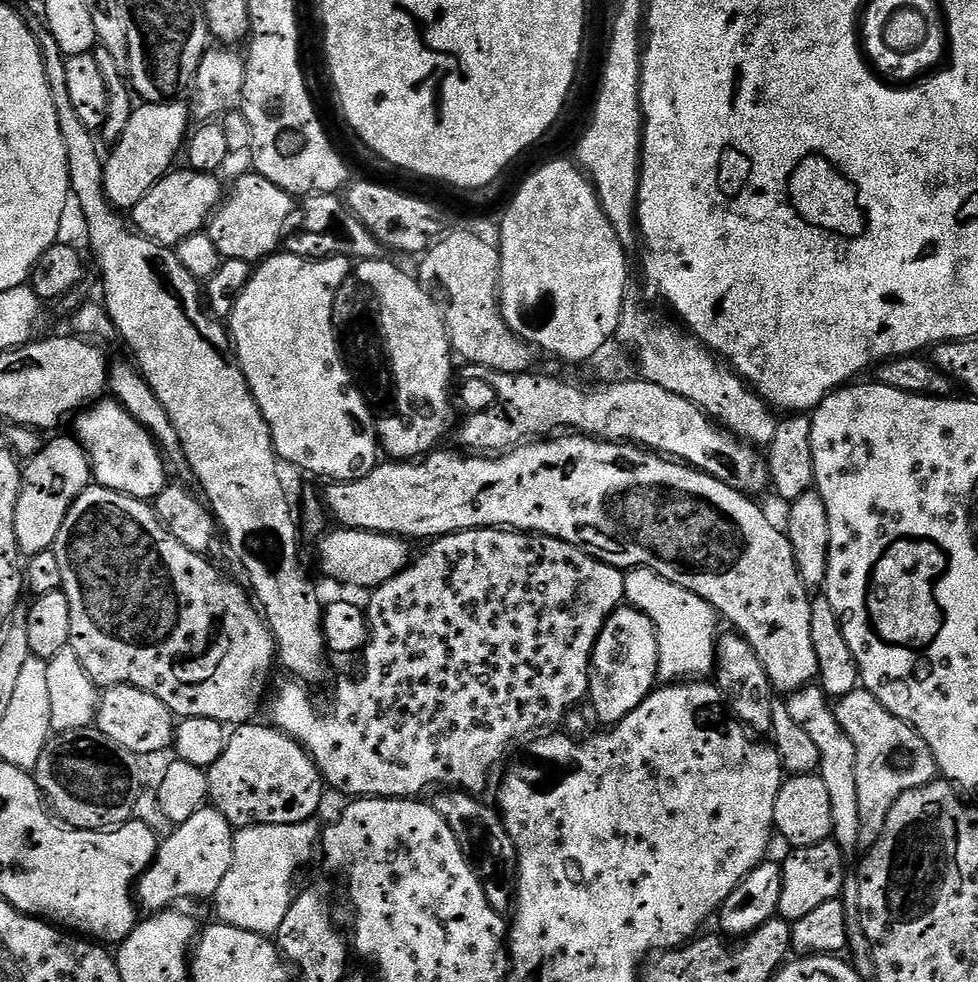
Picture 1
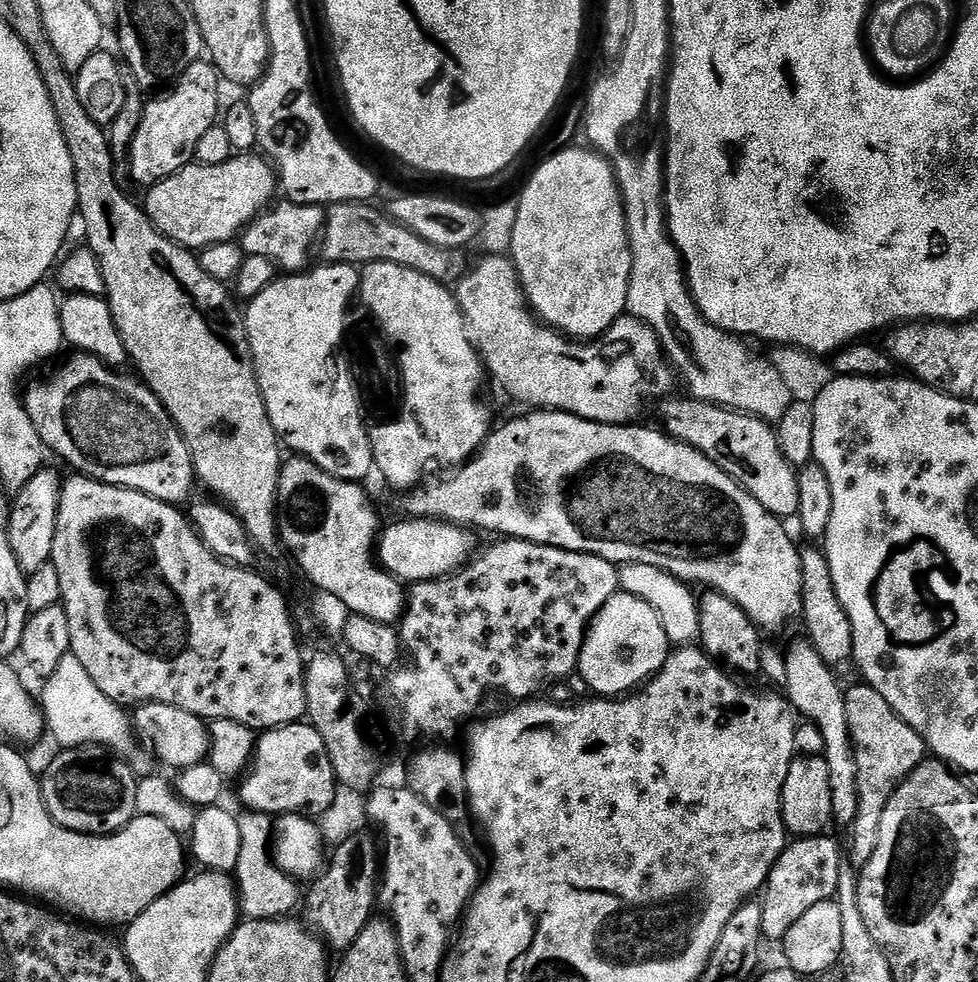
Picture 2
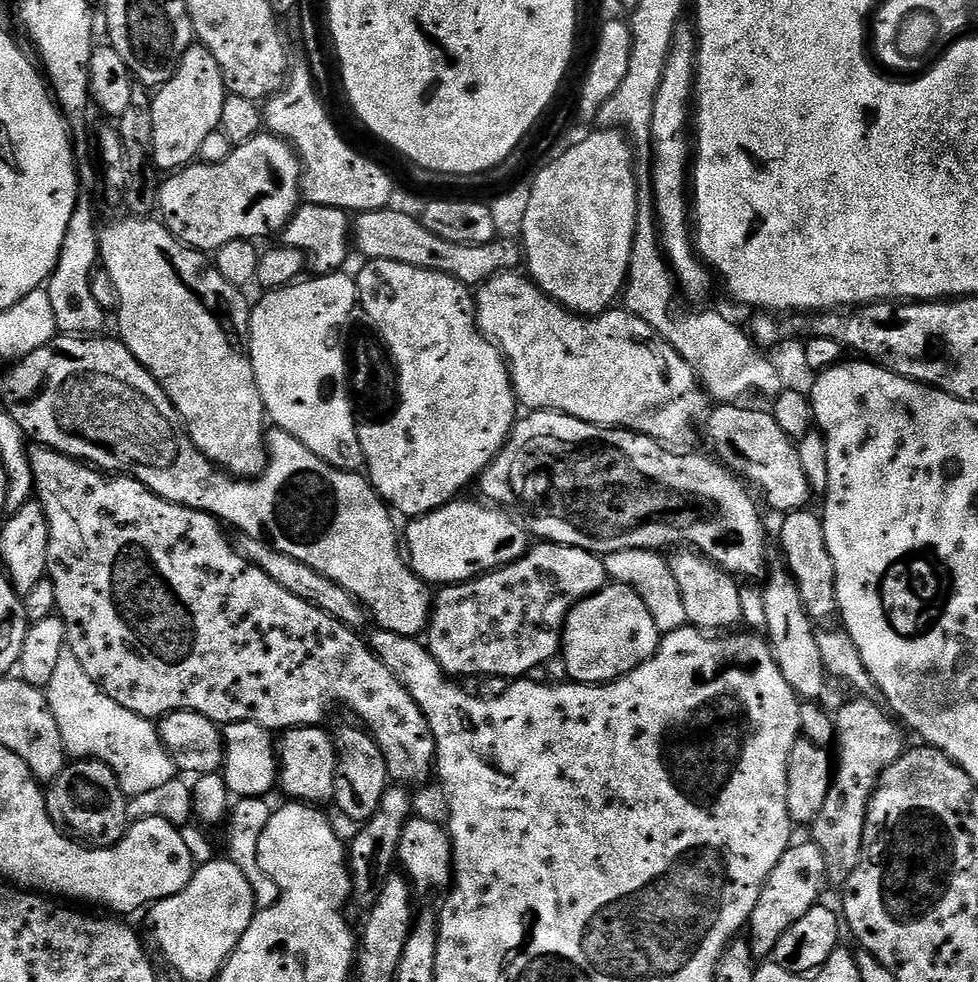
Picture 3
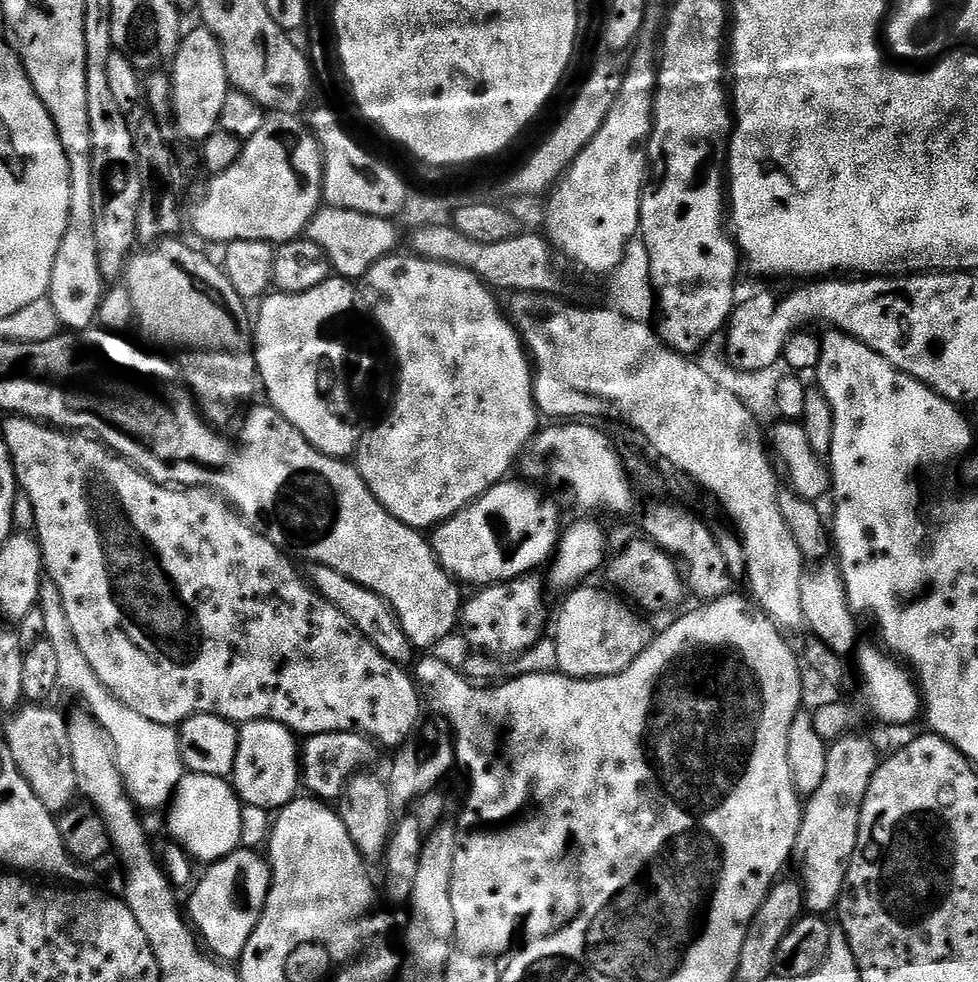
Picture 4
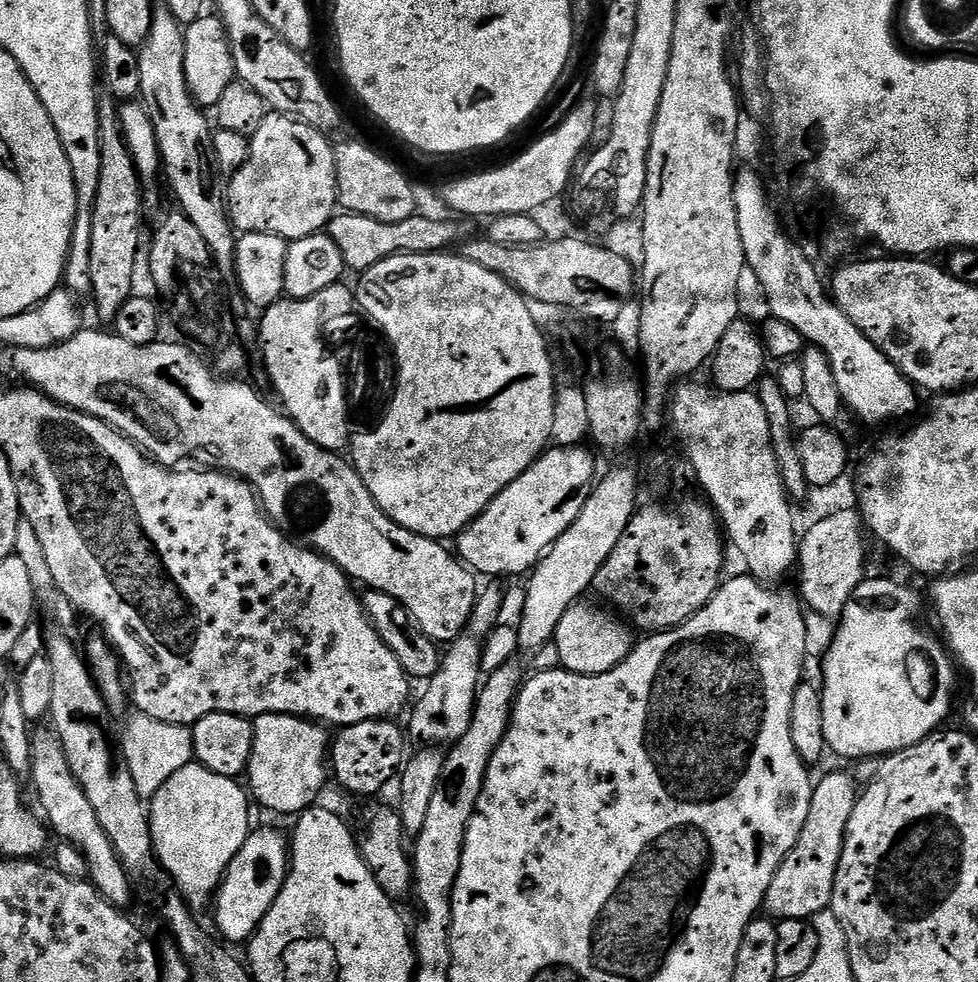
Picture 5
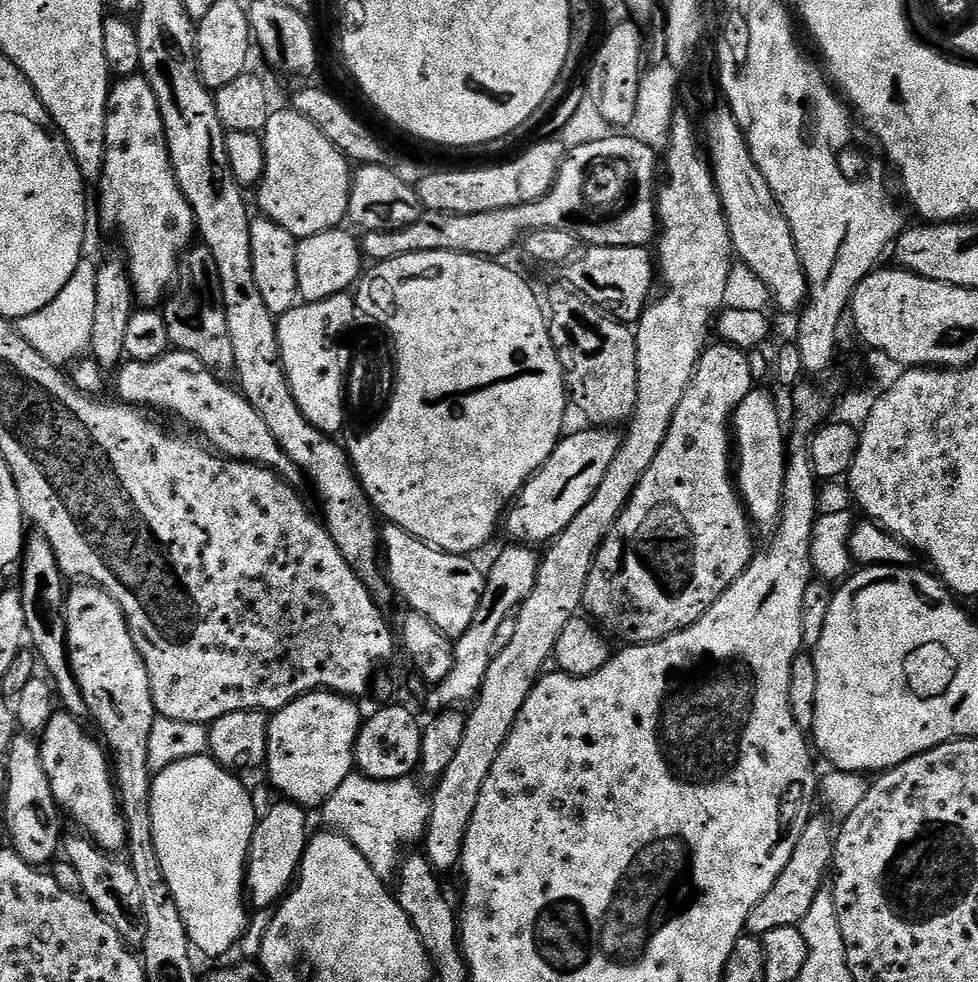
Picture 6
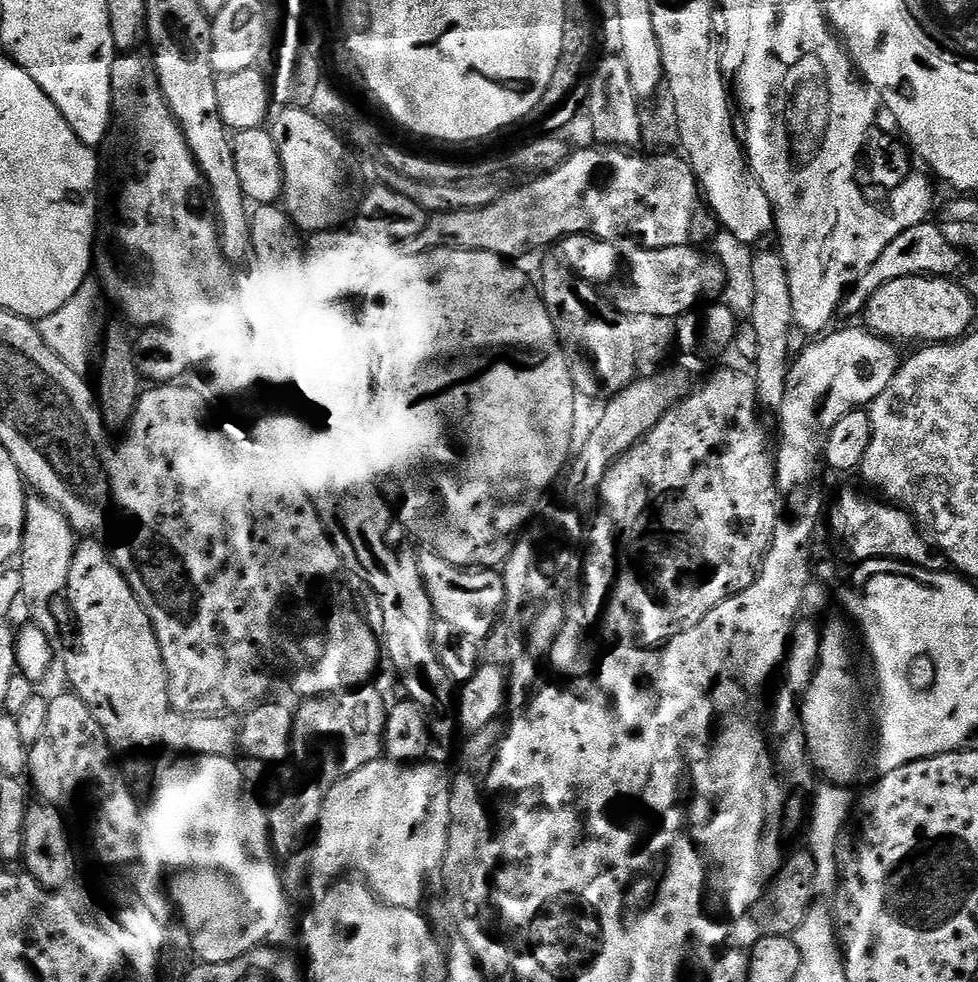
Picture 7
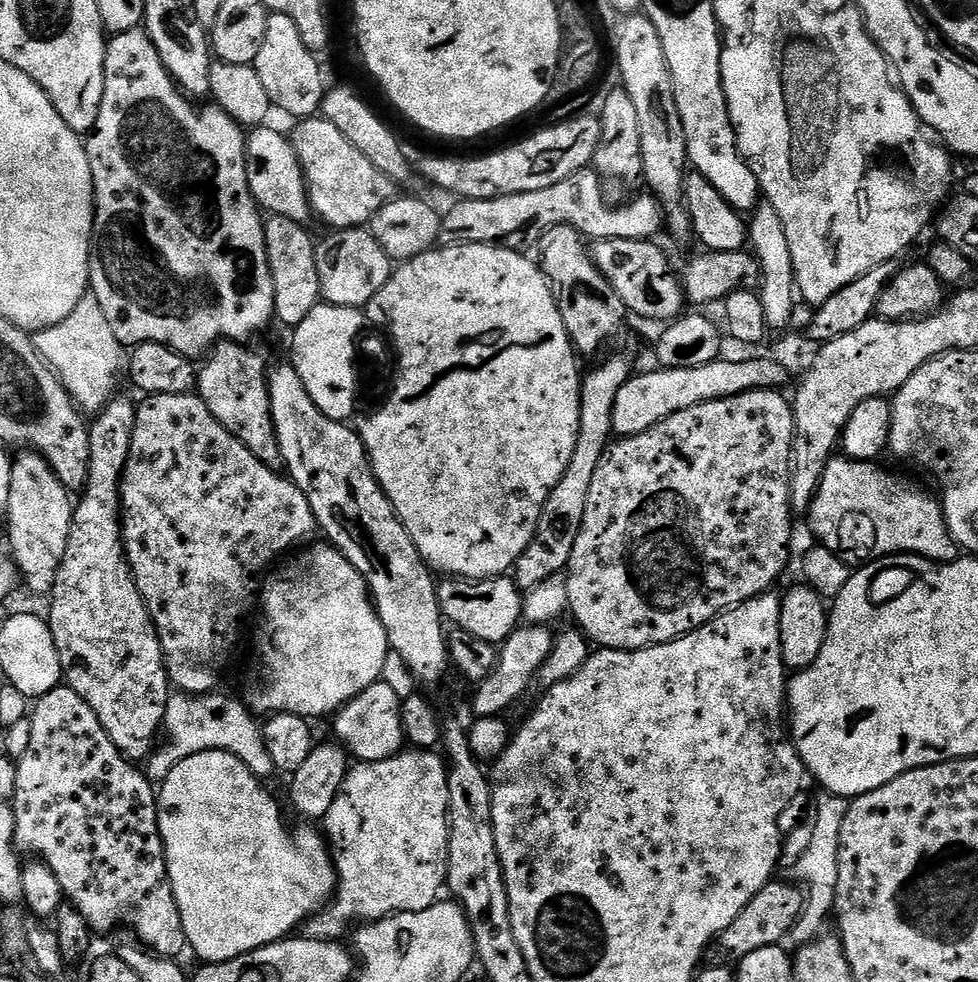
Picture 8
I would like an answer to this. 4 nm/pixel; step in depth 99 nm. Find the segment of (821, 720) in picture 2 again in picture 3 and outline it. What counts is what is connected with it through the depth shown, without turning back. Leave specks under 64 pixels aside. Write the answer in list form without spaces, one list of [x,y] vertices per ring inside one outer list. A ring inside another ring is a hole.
[[[771,572],[767,573],[768,585],[764,588],[764,624],[768,627],[766,639],[772,656],[782,670],[782,678],[790,682],[797,696],[805,701],[816,700],[823,694],[826,680],[821,651],[818,650],[817,625],[802,606],[802,594],[798,594],[798,586],[792,581],[791,572]]]

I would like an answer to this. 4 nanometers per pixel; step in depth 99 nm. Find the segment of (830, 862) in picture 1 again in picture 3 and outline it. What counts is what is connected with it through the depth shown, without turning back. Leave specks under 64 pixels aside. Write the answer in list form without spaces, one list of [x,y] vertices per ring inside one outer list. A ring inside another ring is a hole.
[[[796,842],[788,847],[786,854],[778,858],[778,866],[770,870],[770,878],[766,878],[762,894],[758,894],[758,906],[754,906],[746,925],[746,939],[753,956],[768,958],[775,953],[782,934],[786,934],[786,930],[790,930],[790,926],[794,926],[798,918],[805,916],[806,910],[821,903],[820,891],[828,879],[828,857],[818,845]]]

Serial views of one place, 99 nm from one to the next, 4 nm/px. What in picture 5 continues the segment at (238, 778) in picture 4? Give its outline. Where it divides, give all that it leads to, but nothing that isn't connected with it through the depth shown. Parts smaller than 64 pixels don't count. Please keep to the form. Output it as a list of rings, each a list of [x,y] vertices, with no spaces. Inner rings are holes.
[[[266,714],[255,717],[252,729],[254,730],[254,750],[250,754],[246,773],[251,799],[255,803],[257,800],[261,804],[259,805],[261,809],[269,808],[270,811],[281,812],[284,816],[295,817],[299,813],[308,811],[319,801],[316,799],[319,798],[324,783],[330,780],[329,729],[315,720],[290,714]]]

